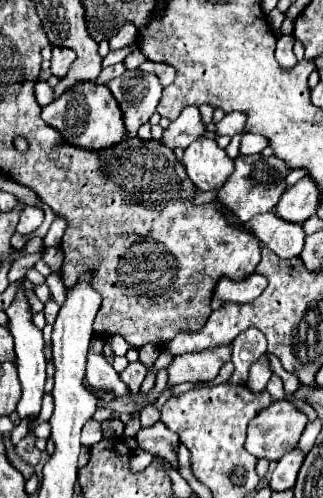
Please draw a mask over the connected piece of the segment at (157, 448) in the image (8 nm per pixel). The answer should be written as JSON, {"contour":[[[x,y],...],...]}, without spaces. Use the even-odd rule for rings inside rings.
{"contour":[[[156,422],[150,428],[140,428],[140,432],[136,434],[138,446],[150,454],[162,456],[166,458],[174,468],[178,468],[178,460],[176,460],[176,448],[178,448],[178,434],[172,432],[170,428],[166,428],[166,424]]]}

